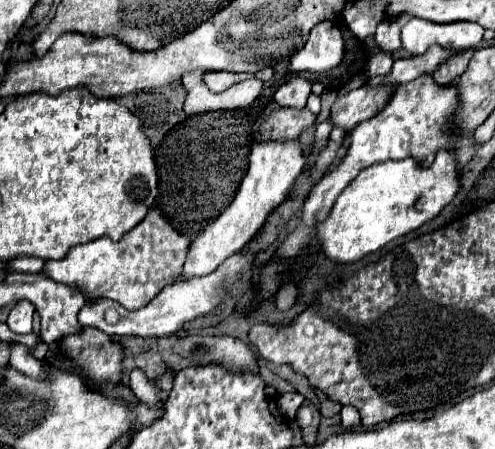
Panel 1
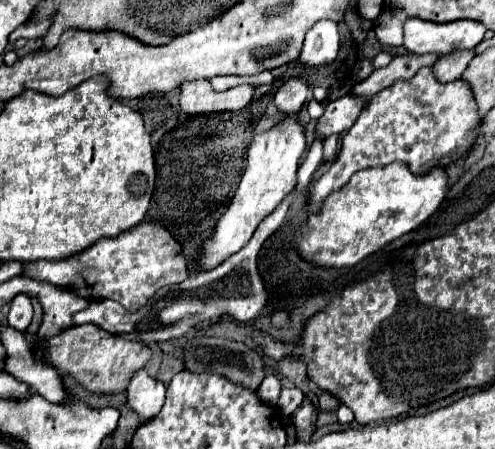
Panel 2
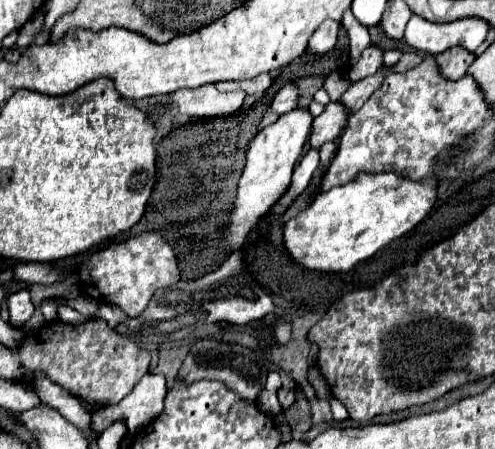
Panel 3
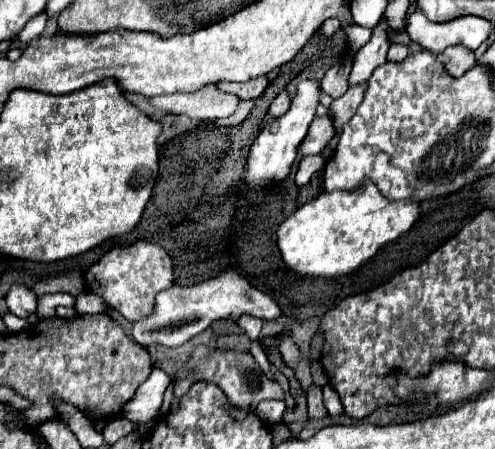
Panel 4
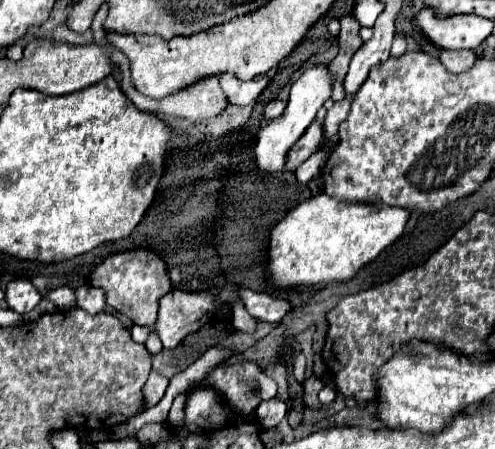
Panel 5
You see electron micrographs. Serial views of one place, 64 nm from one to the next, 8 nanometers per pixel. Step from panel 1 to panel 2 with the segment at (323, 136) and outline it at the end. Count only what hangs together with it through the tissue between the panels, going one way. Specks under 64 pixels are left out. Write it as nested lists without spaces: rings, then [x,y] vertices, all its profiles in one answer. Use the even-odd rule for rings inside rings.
[[[318,136],[318,138],[314,140],[312,148],[308,150],[304,162],[300,164],[300,170],[298,170],[298,186],[296,186],[294,190],[304,190],[304,188],[308,186],[312,172],[318,168],[320,160],[322,160],[322,146],[324,146],[324,138]]]

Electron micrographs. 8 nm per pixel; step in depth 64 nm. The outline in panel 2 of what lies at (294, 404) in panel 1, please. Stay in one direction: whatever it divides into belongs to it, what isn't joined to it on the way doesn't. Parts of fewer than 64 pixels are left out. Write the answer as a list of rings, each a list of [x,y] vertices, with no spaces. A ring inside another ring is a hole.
[[[298,388],[282,390],[282,394],[280,394],[280,412],[282,412],[282,416],[290,418],[292,412],[302,404],[302,398],[304,398],[304,394]]]

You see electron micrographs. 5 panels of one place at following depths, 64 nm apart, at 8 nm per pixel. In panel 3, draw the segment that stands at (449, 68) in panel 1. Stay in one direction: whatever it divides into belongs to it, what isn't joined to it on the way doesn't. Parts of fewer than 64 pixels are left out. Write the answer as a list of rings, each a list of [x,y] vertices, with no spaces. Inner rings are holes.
[[[450,48],[448,52],[434,56],[442,78],[446,78],[446,80],[462,78],[466,74],[466,70],[470,68],[470,64],[474,62],[474,58],[476,56],[464,48]]]

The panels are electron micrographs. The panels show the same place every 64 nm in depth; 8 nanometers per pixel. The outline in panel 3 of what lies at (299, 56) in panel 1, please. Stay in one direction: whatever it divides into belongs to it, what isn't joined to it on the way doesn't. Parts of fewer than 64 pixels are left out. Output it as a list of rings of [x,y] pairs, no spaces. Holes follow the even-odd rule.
[[[324,20],[320,28],[312,34],[312,40],[308,40],[308,52],[314,56],[324,56],[334,50],[336,40],[338,40],[338,26],[340,22],[336,20]]]

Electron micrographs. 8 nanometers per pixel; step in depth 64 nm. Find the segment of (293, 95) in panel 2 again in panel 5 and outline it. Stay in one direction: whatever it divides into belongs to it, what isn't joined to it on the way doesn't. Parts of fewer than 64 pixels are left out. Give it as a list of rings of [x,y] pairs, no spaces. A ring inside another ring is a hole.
[[[272,100],[268,106],[266,106],[266,112],[264,112],[264,118],[268,118],[268,120],[272,120],[272,118],[276,118],[276,116],[280,116],[282,112],[284,112],[284,108],[286,108],[286,102],[284,100]]]

